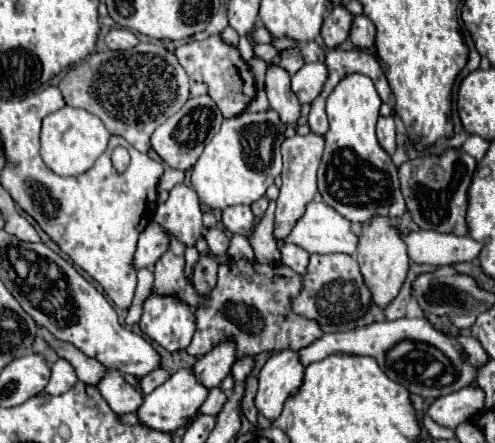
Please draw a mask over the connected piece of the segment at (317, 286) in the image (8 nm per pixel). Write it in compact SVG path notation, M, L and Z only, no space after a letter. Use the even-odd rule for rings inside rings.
M331 253L331 255L311 255L309 269L303 275L303 289L293 301L293 311L303 317L315 319L321 327L327 325L343 325L363 315L369 307L371 293L363 283L363 275L359 271L357 261L345 253Z

